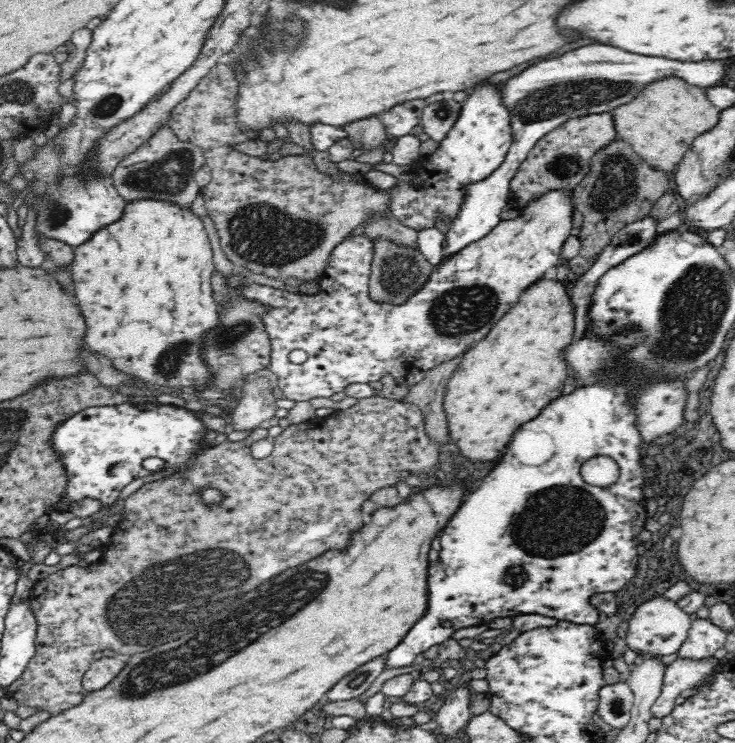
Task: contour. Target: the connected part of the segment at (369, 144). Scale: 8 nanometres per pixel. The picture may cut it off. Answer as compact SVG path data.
M377 116L346 124L342 128L347 132L347 136L350 139L358 141L361 144L361 148L368 152L372 152L372 150L376 150L376 148L380 148L380 146L387 145L390 142L385 126Z

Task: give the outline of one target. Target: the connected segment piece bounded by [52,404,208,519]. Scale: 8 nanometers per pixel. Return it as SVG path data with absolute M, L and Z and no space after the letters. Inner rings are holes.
M94 406L82 410L68 418L66 422L62 422L60 426L56 426L54 430L54 449L62 453L65 459L66 472L68 472L68 486L64 492L62 502L58 504L60 507L57 517L63 519L62 510L65 510L70 501L81 501L82 499L94 499L98 503L102 503L107 507L119 503L121 490L132 480L140 478L140 476L148 476L150 471L147 471L143 466L143 462L148 458L160 458L164 461L164 467L178 467L176 473L182 469L188 468L190 462L194 460L195 455L191 458L187 455L188 451L194 448L197 442L204 442L204 432L208 430L192 413L185 411L186 408L177 408L176 406Z

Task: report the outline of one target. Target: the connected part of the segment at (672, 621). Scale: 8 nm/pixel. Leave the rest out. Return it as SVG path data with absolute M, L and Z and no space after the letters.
M664 595L655 596L640 604L628 620L628 632L625 638L631 648L640 650L641 654L665 656L678 652L686 640L691 627L690 616L678 603Z

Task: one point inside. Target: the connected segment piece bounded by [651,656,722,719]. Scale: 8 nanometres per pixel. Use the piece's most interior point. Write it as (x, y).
(683, 674)

